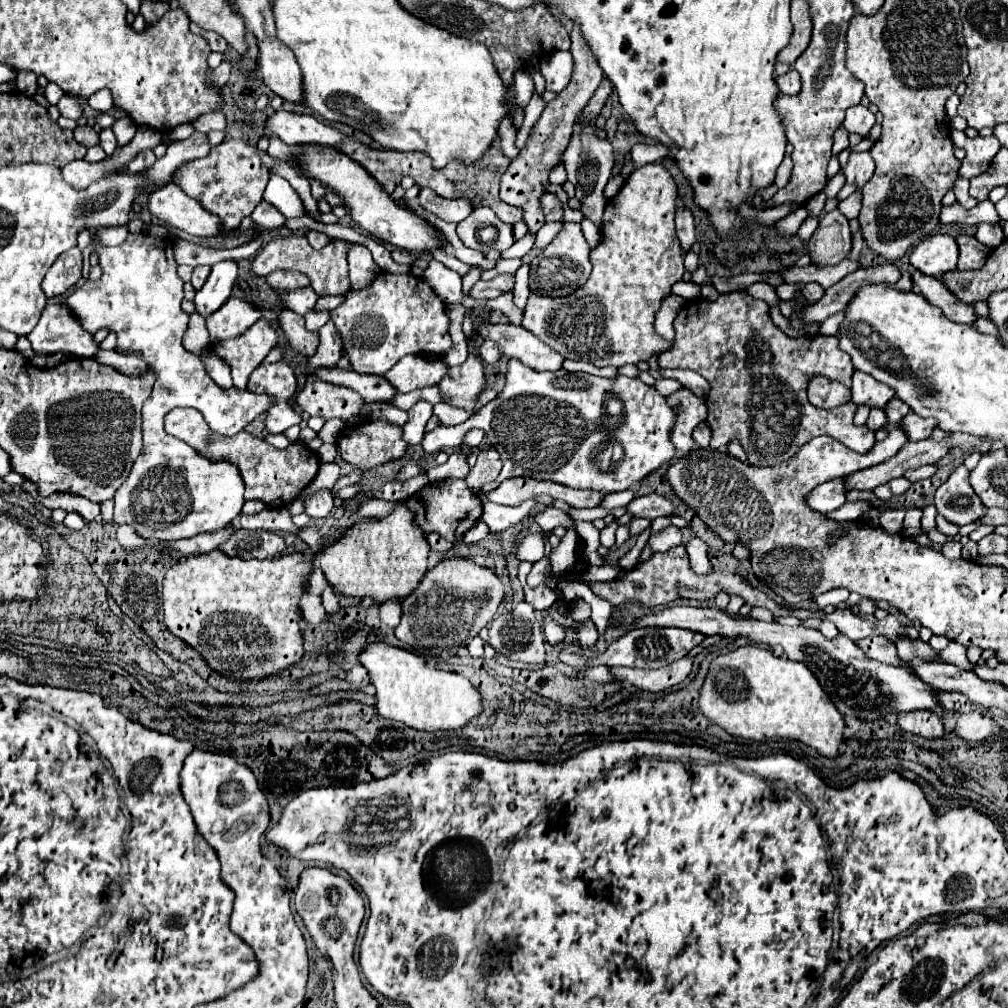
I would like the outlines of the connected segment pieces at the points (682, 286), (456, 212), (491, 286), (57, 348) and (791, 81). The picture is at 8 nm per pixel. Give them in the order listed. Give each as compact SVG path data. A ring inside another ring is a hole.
M679 280L679 282L673 286L673 294L681 296L681 298L685 298L685 300L689 300L689 298L699 298L699 296L701 296L699 290L701 290L701 286L695 286L693 282L683 282L683 280Z
M421 188L419 204L445 222L461 222L473 212L473 204L469 200L465 200L465 198L445 200L445 198L437 196L435 192L431 192L429 188Z
M499 274L489 282L479 280L471 290L471 298L497 298L505 292L513 292L513 286L515 286L515 274Z
M47 304L39 324L27 338L33 352L39 356L63 352L79 358L91 358L99 348L99 344L93 342L93 336L81 328L65 304Z
M789 70L787 74L783 74L783 76L777 78L777 84L779 84L781 94L797 94L801 90L799 72L797 70Z

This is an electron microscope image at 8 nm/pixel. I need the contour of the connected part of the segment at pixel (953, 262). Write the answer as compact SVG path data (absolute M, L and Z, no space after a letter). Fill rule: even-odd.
M935 234L921 240L911 256L909 262L913 268L927 276L941 276L943 272L957 268L957 242L949 234Z

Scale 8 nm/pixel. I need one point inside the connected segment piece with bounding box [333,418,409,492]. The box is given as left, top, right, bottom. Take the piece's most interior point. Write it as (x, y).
(369, 443)

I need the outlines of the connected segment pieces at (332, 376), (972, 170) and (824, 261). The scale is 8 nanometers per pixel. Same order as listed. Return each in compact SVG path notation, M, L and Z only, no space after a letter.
M321 368L315 376L331 384L353 388L357 394L361 394L365 402L389 402L397 394L397 390L393 390L393 386L389 386L389 382L385 382L383 376L357 374L353 370L339 370L339 368L333 370Z
M959 130L951 132L951 140L957 148L963 148L967 152L965 160L961 162L961 170L959 170L959 176L963 176L963 178L973 178L977 174L983 174L989 168L993 156L1001 148L1001 142L995 136L967 138Z
M839 208L821 218L821 224L809 242L809 256L817 266L833 266L847 258L851 250L851 234L847 226L847 218Z

